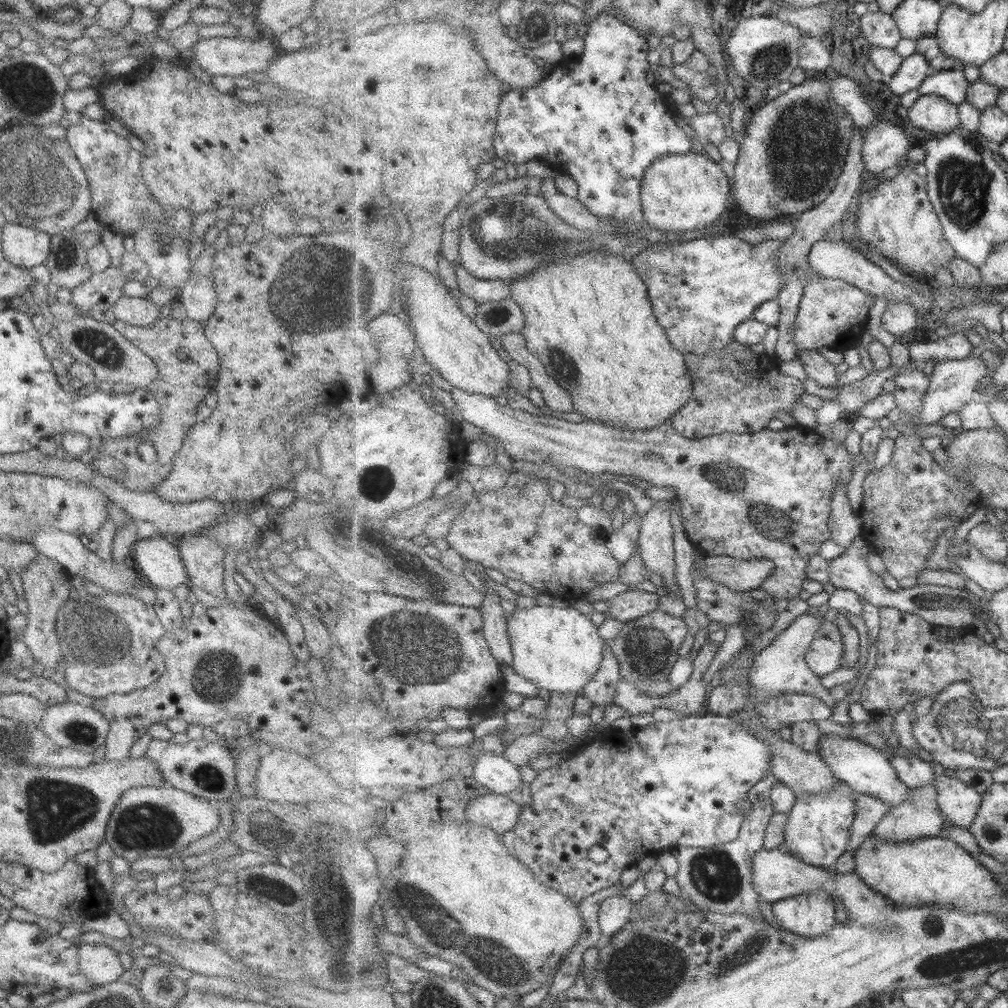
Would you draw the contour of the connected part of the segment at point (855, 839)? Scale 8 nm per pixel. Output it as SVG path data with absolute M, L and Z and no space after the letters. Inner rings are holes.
M859 795L857 816L852 826L851 849L856 851L867 839L871 838L877 825L890 812L889 806L883 799Z

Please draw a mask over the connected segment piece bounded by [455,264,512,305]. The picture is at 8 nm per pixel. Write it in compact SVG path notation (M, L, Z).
M460 264L455 268L459 292L472 298L478 305L487 301L500 301L512 296L510 282L507 280L483 280L473 276Z

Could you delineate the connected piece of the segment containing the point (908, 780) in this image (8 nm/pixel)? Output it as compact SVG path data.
M911 755L909 757L894 756L890 758L898 777L910 788L919 788L935 781L935 774L929 762Z

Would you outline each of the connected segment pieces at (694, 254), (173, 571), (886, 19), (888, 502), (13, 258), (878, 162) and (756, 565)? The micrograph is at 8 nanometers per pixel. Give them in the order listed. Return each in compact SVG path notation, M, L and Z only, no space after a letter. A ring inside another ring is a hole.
M734 235L723 236L723 238L699 238L699 240L692 239L690 241L676 241L676 242L658 242L649 244L640 253L633 257L633 264L636 266L638 273L642 279L647 283L648 291L650 292L650 301L654 307L655 316L658 317L659 324L663 325L667 336L670 338L671 345L681 352L686 354L706 354L706 352L719 352L735 340L736 328L743 324L746 320L753 318L754 312L758 310L760 304L766 303L768 300L778 298L780 289L783 288L784 278L782 272L778 268L778 258L776 258L776 251L765 262L753 259L752 248L755 244L749 244Z
M161 535L138 540L129 560L135 561L143 576L157 588L172 591L175 587L188 584L176 546L166 542Z
M878 10L869 13L864 19L864 35L869 43L877 48L897 49L902 39L902 32L897 21L890 14Z
M905 431L900 437L897 437L897 448L894 450L893 458L889 465L884 468L877 469L870 471L867 473L867 476L863 482L863 499L864 502L861 504L861 508L859 509L858 513L860 517L863 519L863 531L862 531L862 539L864 539L869 546L873 546L876 550L876 553L882 558L885 562L888 572L899 582L899 585L903 589L910 589L913 586L917 586L919 583L918 577L923 570L926 569L926 562L927 559L931 556L933 552L933 548L937 547L939 536L941 536L947 528L959 528L959 525L965 520L969 520L979 507L983 506L983 502L981 500L981 494L979 489L976 486L973 486L971 483L959 483L957 478L952 477L943 465L939 465L936 462L935 455L932 452L928 452L923 447L923 440L918 435L907 435Z
M6 223L2 228L1 246L11 264L29 269L42 264L50 254L50 236L40 230Z
M881 120L867 137L864 137L864 141L863 154L867 174L876 175L897 167L911 150L907 132L887 120Z
M705 556L694 568L735 592L745 593L759 588L775 572L775 563L767 558L741 561L731 556Z

